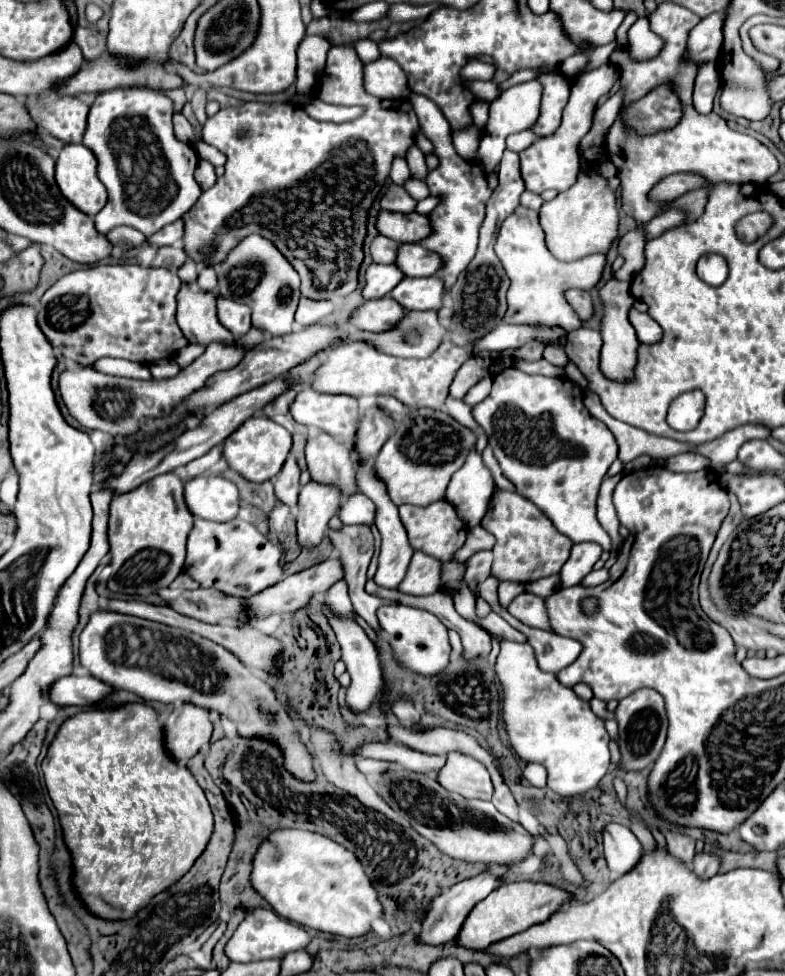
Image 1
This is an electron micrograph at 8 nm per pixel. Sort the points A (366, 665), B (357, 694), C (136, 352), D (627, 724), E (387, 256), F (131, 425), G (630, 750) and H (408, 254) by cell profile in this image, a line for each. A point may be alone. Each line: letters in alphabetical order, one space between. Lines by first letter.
A B
C
D G
E
F
H

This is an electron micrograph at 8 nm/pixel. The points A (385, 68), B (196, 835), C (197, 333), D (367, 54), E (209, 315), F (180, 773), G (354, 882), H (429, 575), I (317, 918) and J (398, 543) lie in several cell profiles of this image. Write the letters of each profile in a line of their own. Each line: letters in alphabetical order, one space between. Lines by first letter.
A
B F
C E
D
G I
H
J

